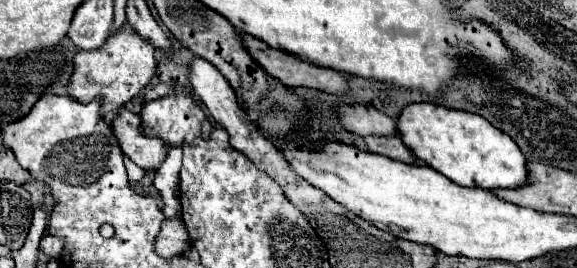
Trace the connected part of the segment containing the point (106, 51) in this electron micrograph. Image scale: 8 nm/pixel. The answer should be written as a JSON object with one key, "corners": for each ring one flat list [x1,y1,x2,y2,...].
{"corners":[[129,22,123,24,121,30,117,30,99,50,91,52,77,52,75,54,75,70,69,82,69,96,77,98,79,102,91,102,93,98,101,96,101,114,109,114,115,108,121,108,125,102,129,102,133,96,139,94,141,88,145,88,157,68,155,60,155,46,151,40,139,36]]}

